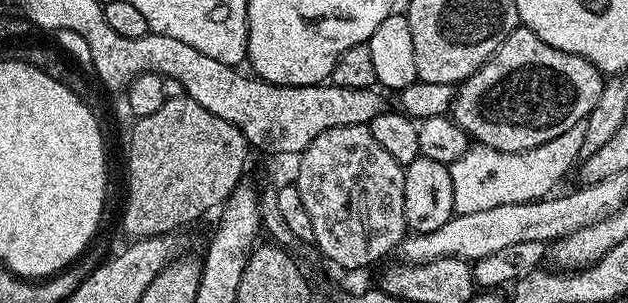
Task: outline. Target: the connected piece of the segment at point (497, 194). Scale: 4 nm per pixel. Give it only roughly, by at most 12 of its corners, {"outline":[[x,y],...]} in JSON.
{"outline":[[586,121],[526,154],[472,145],[455,214],[538,202],[580,161]]}

